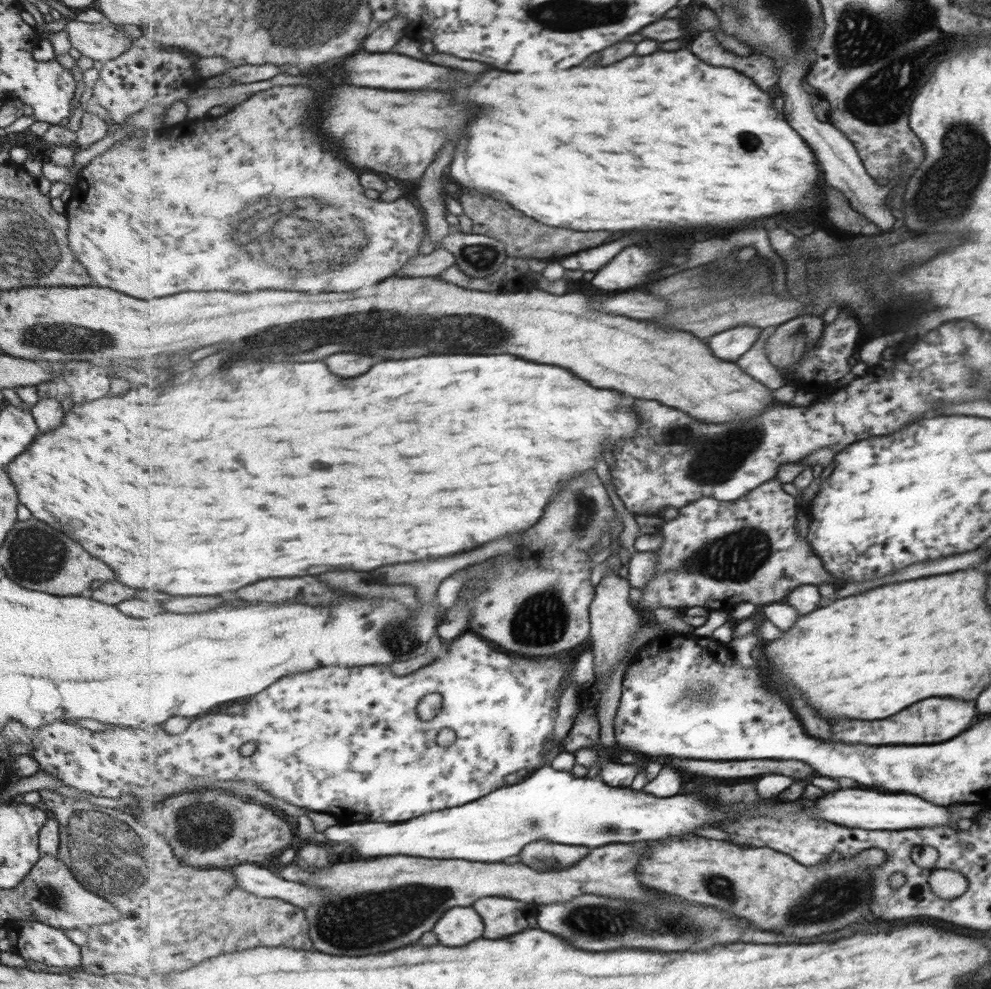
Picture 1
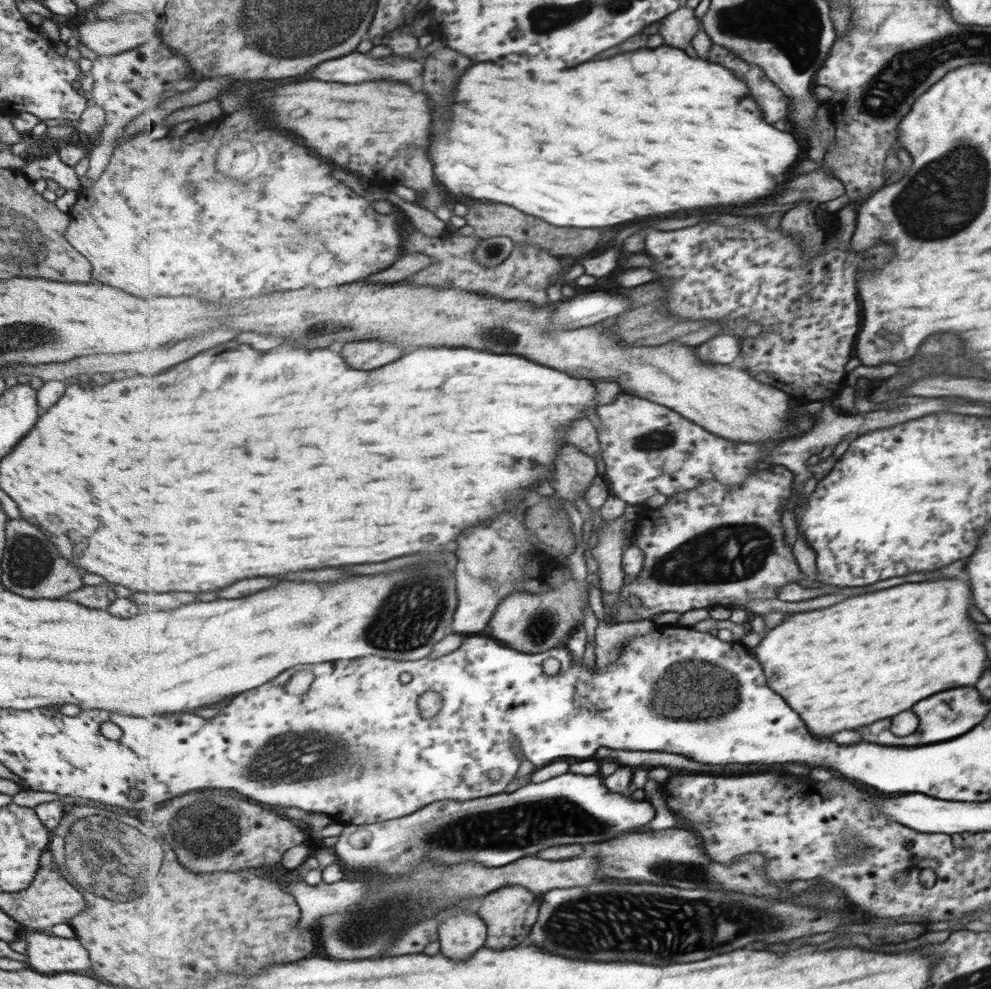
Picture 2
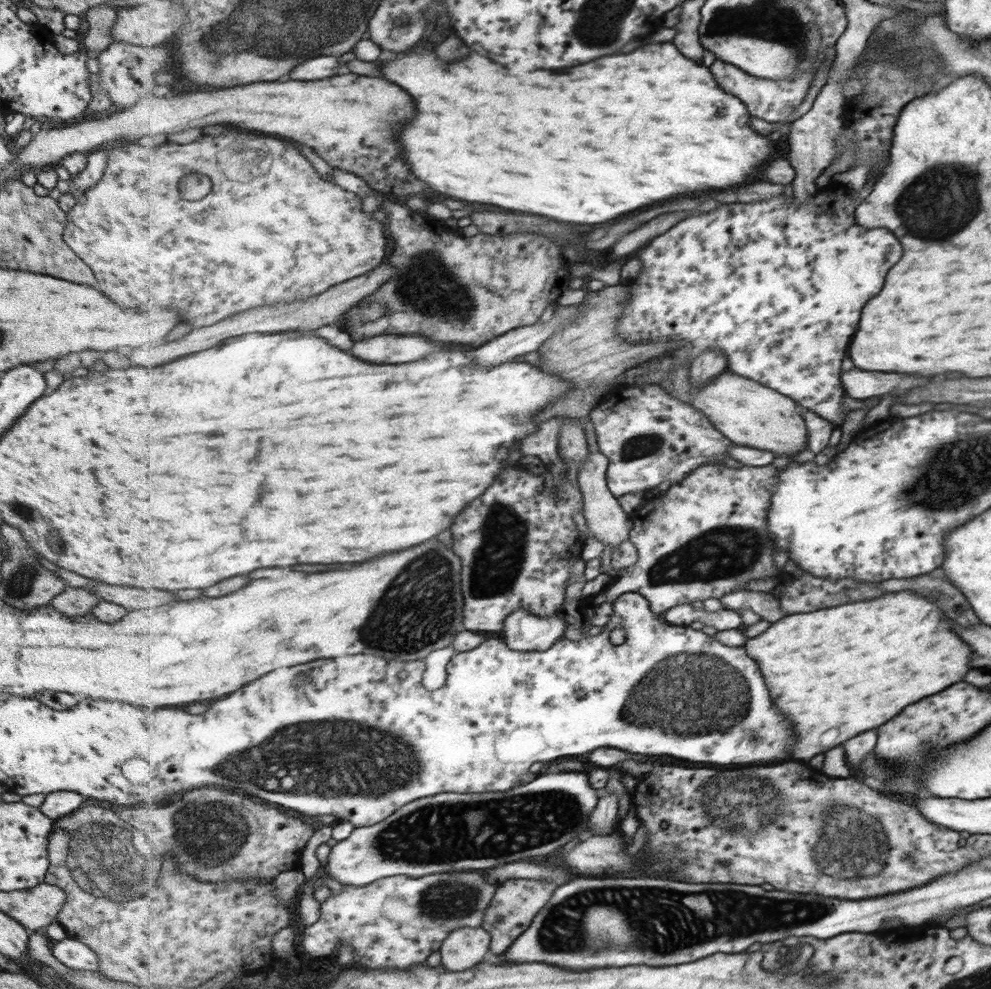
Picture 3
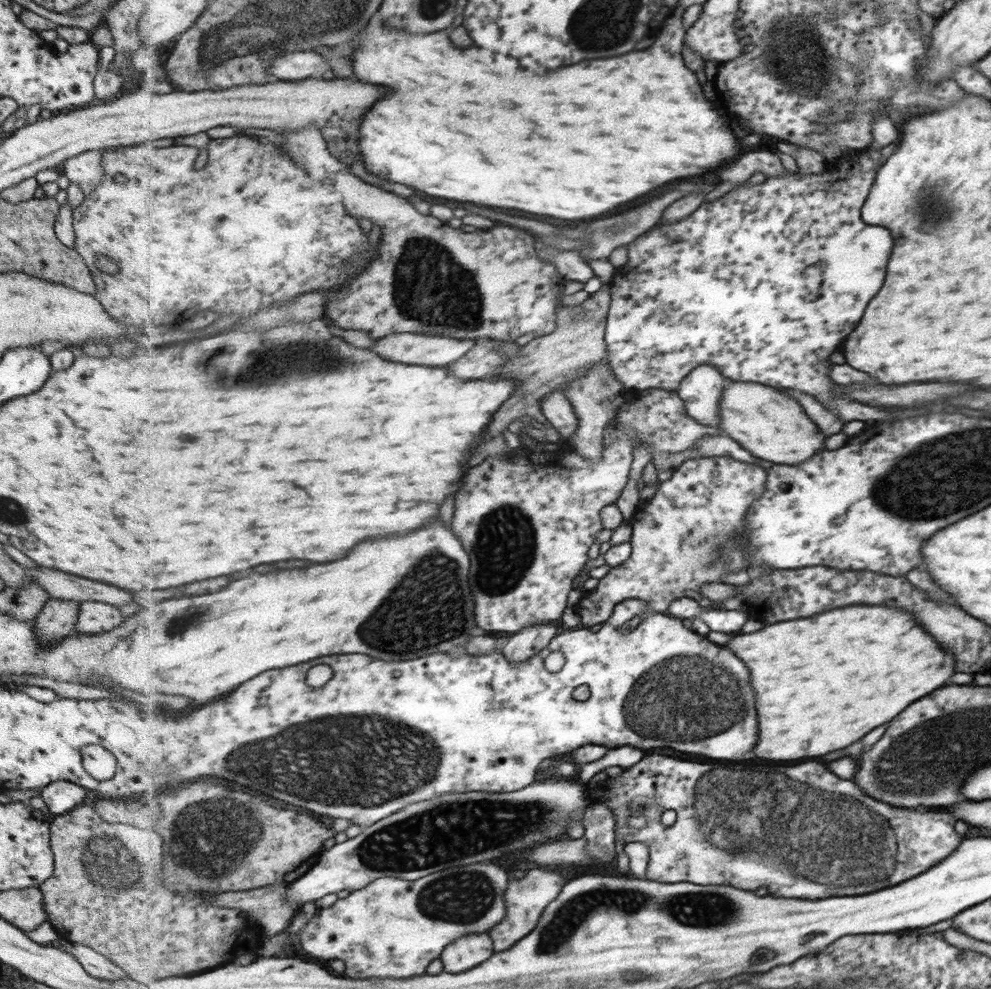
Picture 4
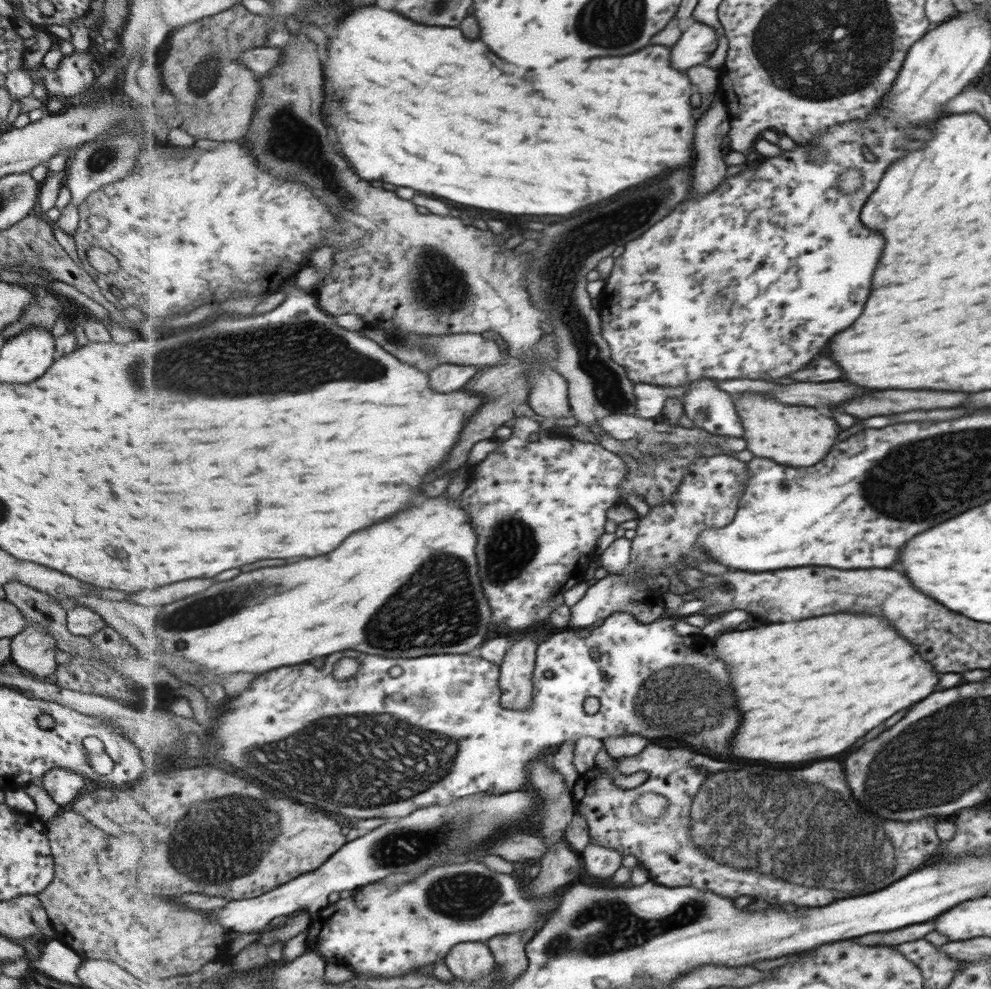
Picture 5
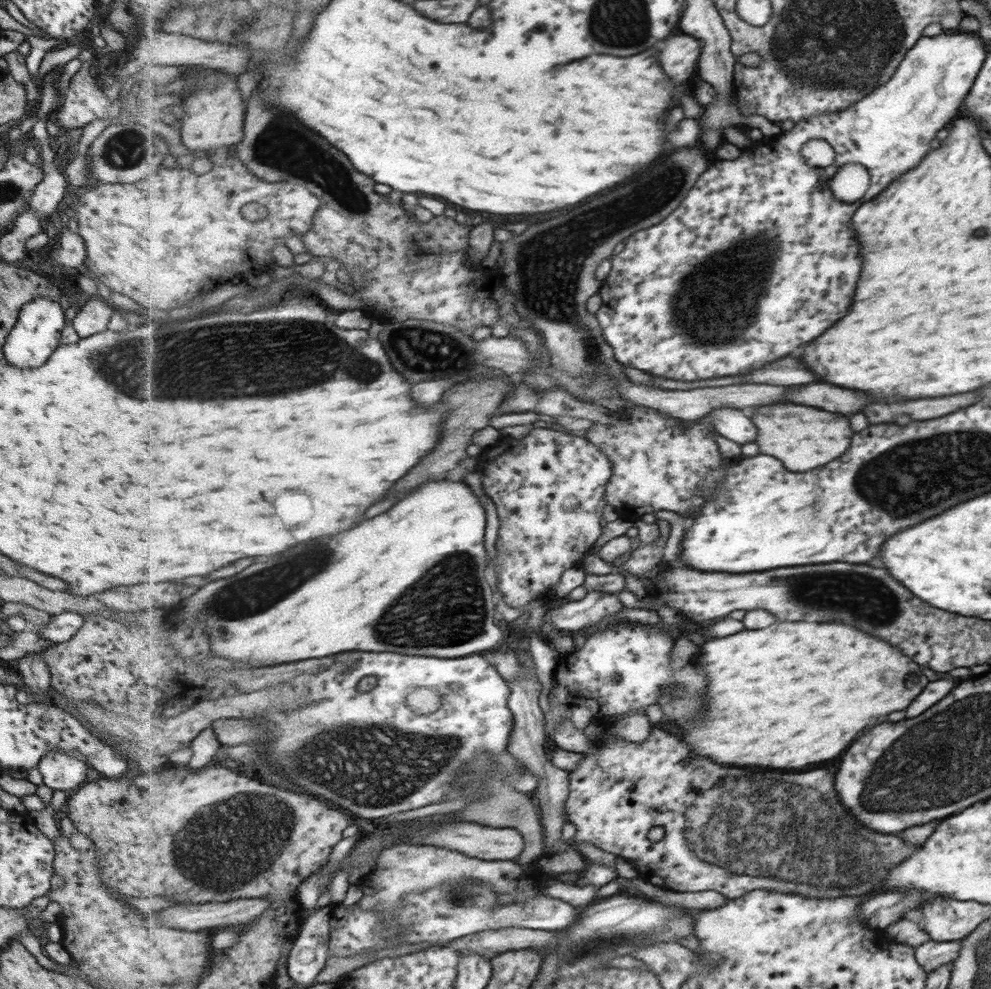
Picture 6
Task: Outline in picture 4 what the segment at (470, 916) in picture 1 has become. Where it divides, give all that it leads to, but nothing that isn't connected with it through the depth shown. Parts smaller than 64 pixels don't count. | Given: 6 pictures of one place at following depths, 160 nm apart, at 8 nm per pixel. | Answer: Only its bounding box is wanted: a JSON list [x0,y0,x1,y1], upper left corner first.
[442,933,496,973]

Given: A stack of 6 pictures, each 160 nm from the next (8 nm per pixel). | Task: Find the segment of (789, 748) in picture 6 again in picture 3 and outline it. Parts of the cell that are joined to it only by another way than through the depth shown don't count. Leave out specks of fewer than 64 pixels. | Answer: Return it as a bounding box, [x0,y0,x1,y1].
[748,590,970,760]

